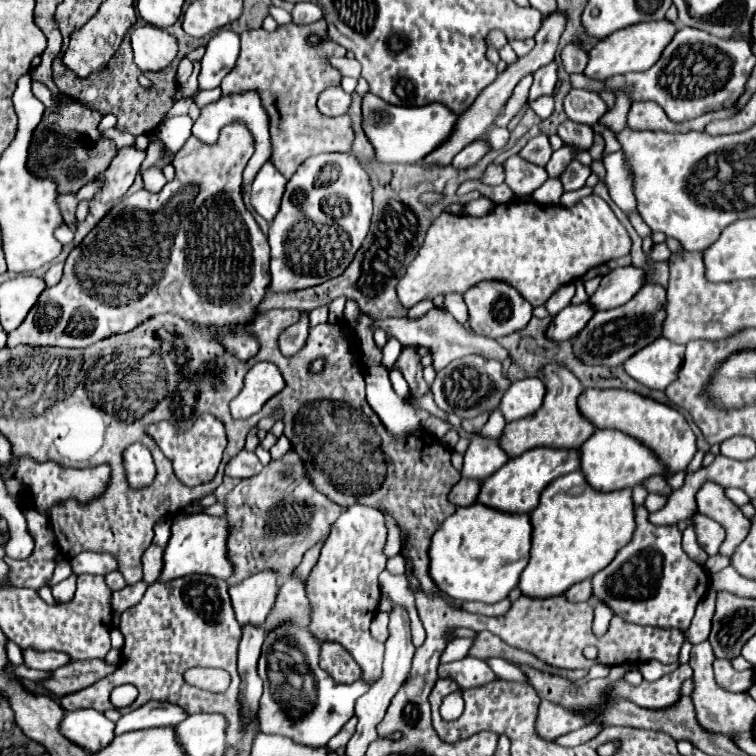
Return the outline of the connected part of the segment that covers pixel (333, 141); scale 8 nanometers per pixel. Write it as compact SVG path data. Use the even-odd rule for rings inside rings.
M326 20L310 26L286 24L274 32L253 29L240 36L240 53L234 68L224 77L222 96L255 90L259 93L268 115L271 135L271 162L289 180L298 166L322 152L350 152L354 130L350 116L326 118L318 112L316 100L322 90L340 86L342 74L328 64L328 56L344 56L346 50L332 42L326 34ZM318 34L320 44L310 46L308 36Z

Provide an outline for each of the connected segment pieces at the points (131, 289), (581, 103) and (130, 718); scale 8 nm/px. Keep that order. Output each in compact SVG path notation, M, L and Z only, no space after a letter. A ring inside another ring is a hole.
M232 123L225 126L219 135L218 141L212 146L208 144L200 144L200 140L196 140L194 136L188 138L188 142L182 146L182 150L176 154L174 158L174 168L176 168L176 178L172 182L168 182L158 194L140 190L128 198L124 198L122 202L118 202L98 224L96 228L92 228L92 232L88 232L88 236L82 240L80 246L76 246L70 256L66 258L66 266L64 266L64 276L62 280L52 286L46 288L40 296L40 300L36 302L36 308L32 308L32 312L26 316L26 320L8 334L8 346L16 346L16 344L32 344L32 346L90 346L96 344L100 340L104 340L106 336L112 334L122 334L122 332L130 332L136 326L140 326L142 322L146 322L152 316L158 314L174 314L180 316L184 320L190 320L194 324L200 326L230 326L228 332L220 334L220 342L224 348L228 348L228 352L238 358L238 360L250 360L258 354L258 340L256 336L246 332L246 324L252 322L252 316L258 312L258 304L264 298L264 292L270 284L270 246L268 246L268 236L260 230L260 226L256 224L252 212L244 206L242 200L242 172L250 160L250 156L254 154L254 138L250 134L250 130L242 123Z
M574 88L564 100L564 110L570 120L594 126L608 112L608 104L594 92Z
M146 702L144 706L132 710L130 714L124 714L114 730L115 735L132 732L132 730L144 730L154 726L178 726L188 714L184 708L172 702Z

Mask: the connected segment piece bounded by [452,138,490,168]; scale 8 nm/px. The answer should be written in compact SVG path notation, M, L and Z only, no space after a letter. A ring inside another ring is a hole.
M480 138L478 142L472 142L472 144L468 144L464 150L460 150L460 152L456 154L456 158L452 160L452 166L454 166L454 168L468 168L468 166L476 164L488 150L490 150L488 144L484 142L484 138Z

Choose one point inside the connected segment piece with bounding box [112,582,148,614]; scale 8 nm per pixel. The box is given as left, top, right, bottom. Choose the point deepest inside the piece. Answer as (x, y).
(122, 600)

